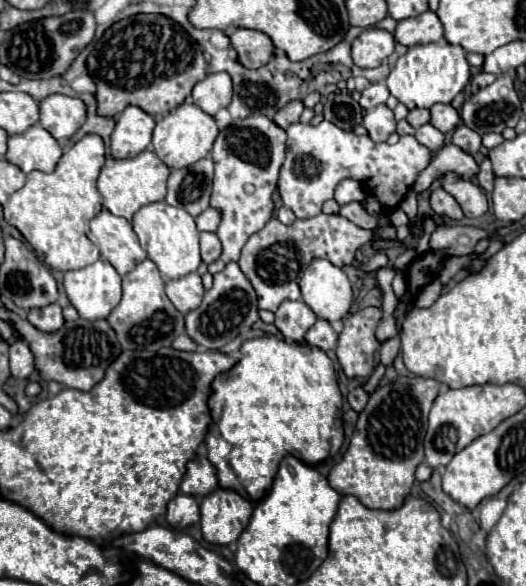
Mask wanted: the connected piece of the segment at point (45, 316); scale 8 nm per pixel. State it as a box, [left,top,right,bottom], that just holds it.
[27,303,65,333]

